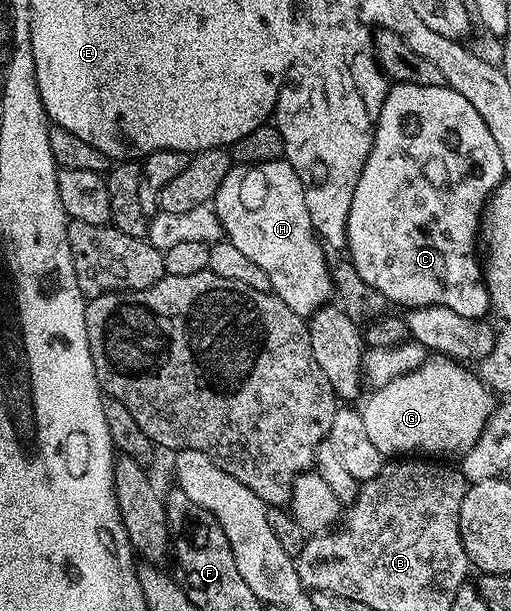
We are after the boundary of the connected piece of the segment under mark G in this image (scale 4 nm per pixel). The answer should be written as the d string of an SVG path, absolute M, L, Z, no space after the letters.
M433 356L391 384L376 387L360 407L367 440L383 456L463 456L479 440L495 409L494 391L468 368L460 361Z

